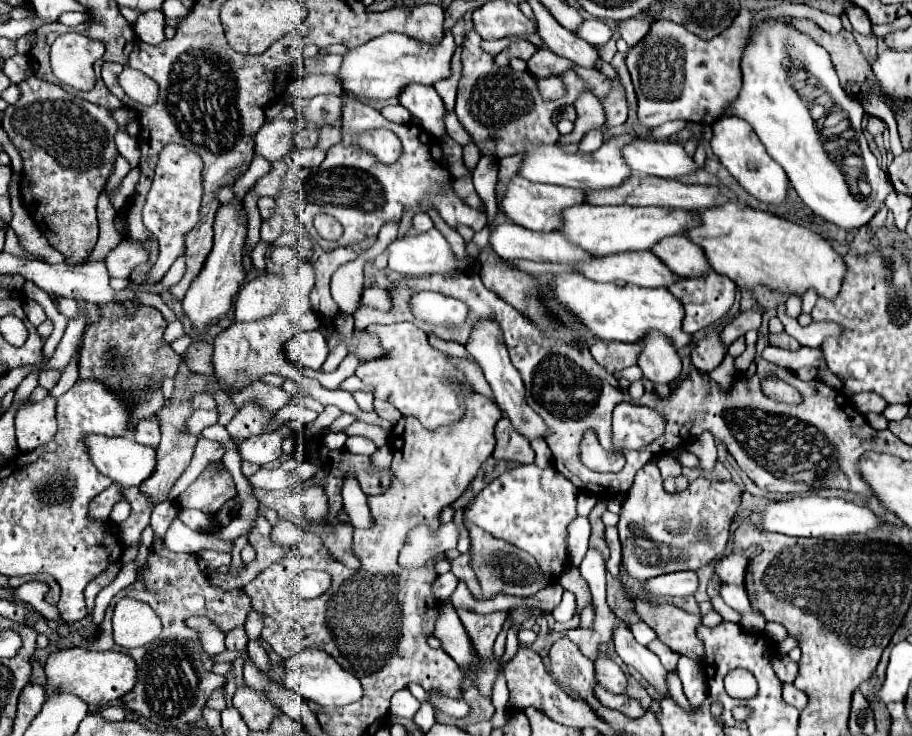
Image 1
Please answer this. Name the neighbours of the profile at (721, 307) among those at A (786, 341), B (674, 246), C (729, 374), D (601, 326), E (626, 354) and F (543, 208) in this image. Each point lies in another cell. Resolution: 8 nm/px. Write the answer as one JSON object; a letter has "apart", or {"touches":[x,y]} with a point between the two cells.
{"A":"apart","B":{"touches":[694,276]},"C":"apart","D":{"touches":[683,308]},"E":"apart","F":"apart"}

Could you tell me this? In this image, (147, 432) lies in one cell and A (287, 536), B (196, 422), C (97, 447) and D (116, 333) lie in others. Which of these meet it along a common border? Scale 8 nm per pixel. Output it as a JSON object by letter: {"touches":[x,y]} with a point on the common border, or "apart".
{"A":"apart","B":"apart","C":{"touches":[141,443]},"D":{"touches":[145,417]}}

